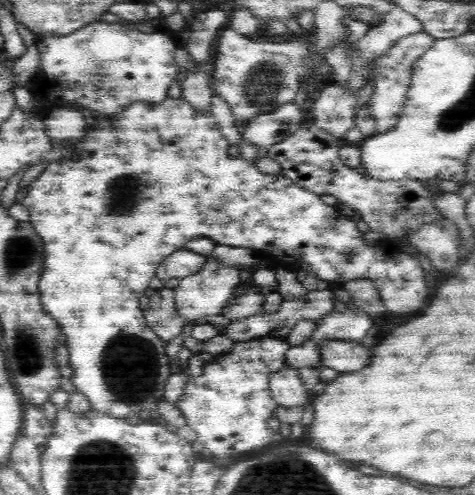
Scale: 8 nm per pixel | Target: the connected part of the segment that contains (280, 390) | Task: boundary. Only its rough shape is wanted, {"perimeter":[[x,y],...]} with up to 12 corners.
{"perimeter":[[287,365],[269,378],[272,400],[284,408],[308,405],[298,369]]}

